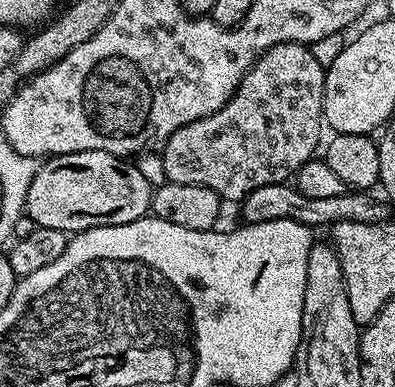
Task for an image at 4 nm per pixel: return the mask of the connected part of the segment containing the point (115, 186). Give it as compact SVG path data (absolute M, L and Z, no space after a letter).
M74 151L49 157L41 164L40 170L30 183L24 207L26 217L33 226L60 229L66 234L75 235L94 227L134 223L140 217L149 216L153 188L153 185L146 183L146 175L142 175L142 171L138 171L138 167L131 160L115 157L106 151Z

